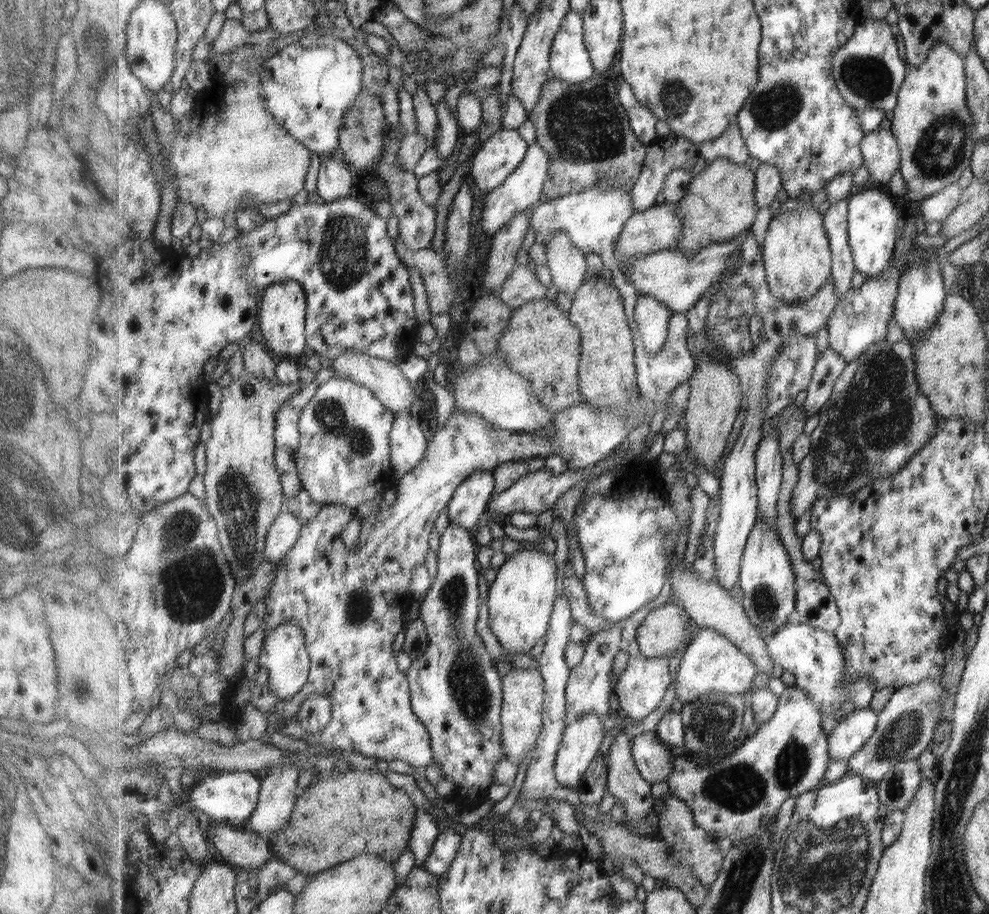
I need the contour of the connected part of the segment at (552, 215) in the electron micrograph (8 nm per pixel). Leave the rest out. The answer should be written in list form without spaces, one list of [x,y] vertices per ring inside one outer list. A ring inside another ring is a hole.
[[[612,186],[605,192],[602,192],[602,188],[592,188],[579,194],[573,193],[572,195],[562,196],[559,199],[540,203],[532,212],[530,228],[536,233],[535,241],[544,247],[550,236],[555,236],[562,230],[562,232],[570,234],[572,241],[585,254],[594,252],[601,256],[603,266],[611,271],[612,283],[623,298],[625,318],[627,318],[627,324],[629,324],[629,328],[633,332],[633,342],[635,342],[635,332],[638,329],[633,318],[633,311],[637,290],[631,280],[625,278],[625,275],[619,268],[618,256],[614,254],[618,236],[621,234],[625,223],[636,212],[635,207],[633,207],[633,196],[631,196],[630,192],[631,190],[620,188],[620,186]]]

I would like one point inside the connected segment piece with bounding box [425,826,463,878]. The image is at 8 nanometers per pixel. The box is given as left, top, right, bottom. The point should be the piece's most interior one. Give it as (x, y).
(446, 847)

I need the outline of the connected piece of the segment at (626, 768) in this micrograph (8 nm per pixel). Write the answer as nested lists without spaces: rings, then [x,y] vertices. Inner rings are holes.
[[[620,726],[613,728],[614,730],[619,729],[619,733],[616,734],[608,752],[608,791],[614,796],[616,802],[620,802],[625,808],[624,814],[628,818],[626,827],[631,832],[641,836],[656,836],[658,832],[654,831],[651,825],[646,825],[646,816],[650,814],[655,803],[653,794],[651,794],[651,783],[641,776],[636,767],[632,754],[632,739],[629,739],[629,736],[621,731]]]

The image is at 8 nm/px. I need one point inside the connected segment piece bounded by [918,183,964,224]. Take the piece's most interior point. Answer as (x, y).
(936, 208)

